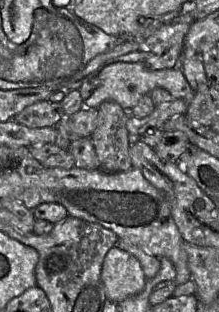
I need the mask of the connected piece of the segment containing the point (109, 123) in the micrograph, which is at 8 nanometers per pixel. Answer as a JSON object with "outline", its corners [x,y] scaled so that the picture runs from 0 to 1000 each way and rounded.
{"outline":[[[475,324],[447,343],[443,404],[416,449],[447,510],[447,542],[493,554],[607,538],[575,388],[589,365],[539,330]]]}

